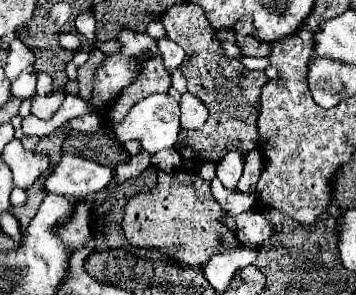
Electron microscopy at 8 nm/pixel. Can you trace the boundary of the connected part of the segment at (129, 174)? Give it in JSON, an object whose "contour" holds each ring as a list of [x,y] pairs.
{"contour":[[[141,149],[141,151],[137,155],[131,157],[128,162],[116,167],[116,176],[113,182],[115,184],[121,184],[124,180],[139,176],[146,168],[151,166],[151,158],[151,154]]]}

